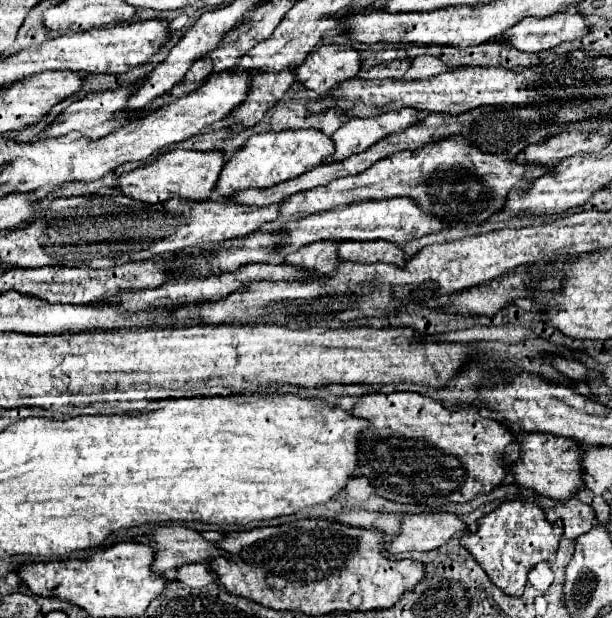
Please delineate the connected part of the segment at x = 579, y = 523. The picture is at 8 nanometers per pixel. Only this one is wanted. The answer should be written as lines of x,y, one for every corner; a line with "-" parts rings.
571,498
571,500
565,500
565,502
557,504
555,508
551,508
549,520
551,522
561,520
563,528
565,528
565,536
575,540
595,526
595,512
589,504
583,504
577,498

